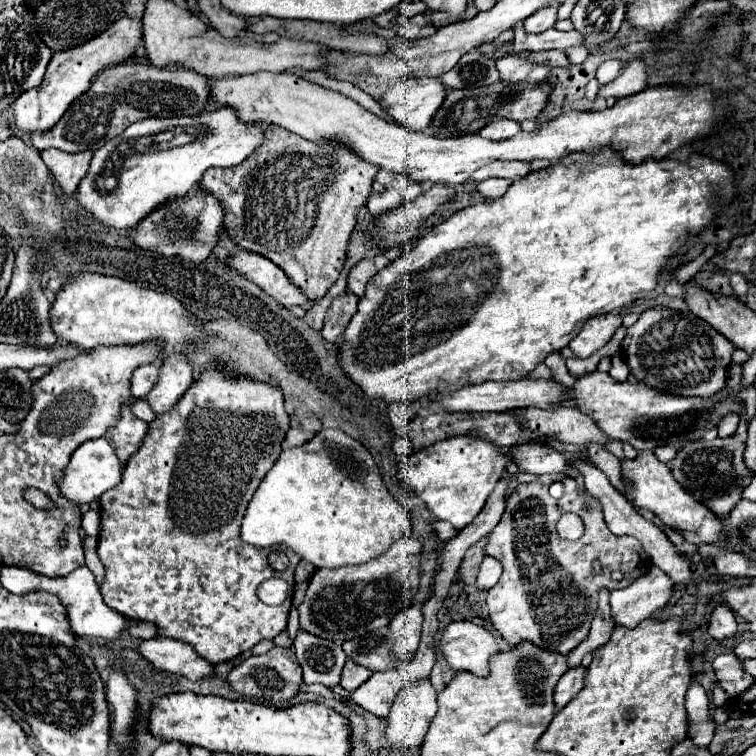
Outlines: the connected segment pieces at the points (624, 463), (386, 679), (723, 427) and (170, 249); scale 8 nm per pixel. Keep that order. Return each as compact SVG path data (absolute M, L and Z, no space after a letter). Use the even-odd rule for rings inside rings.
M637 452L637 458L621 460L621 482L625 486L625 498L633 502L637 510L651 510L663 524L683 534L683 538L695 546L705 542L723 542L727 536L727 526L721 524L703 504L699 504L691 494L687 494L671 476L667 464L657 460L653 452Z
M397 670L373 672L373 676L359 686L359 690L351 692L351 700L373 716L385 718L403 686L405 682L401 680Z
M727 414L719 422L719 436L731 436L737 430L737 424L739 424L739 416L737 414Z
M201 188L195 192L185 194L181 198L173 198L173 202L165 202L165 206L157 206L157 210L151 210L149 216L145 216L133 230L129 230L129 238L133 244L165 254L175 256L189 264L201 264L209 258L217 242L221 240L225 226L225 210L221 210L221 204L213 194L205 194Z

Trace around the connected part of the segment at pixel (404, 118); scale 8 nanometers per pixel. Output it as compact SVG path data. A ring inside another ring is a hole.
M409 76L393 84L379 100L379 106L397 124L423 132L445 96L445 86L437 78Z

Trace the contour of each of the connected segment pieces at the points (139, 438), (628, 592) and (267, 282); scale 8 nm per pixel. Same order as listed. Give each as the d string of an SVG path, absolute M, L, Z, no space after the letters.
M131 396L129 402L123 406L123 412L121 412L121 418L119 418L117 426L113 426L113 428L105 434L105 438L109 438L109 440L115 444L117 456L119 456L119 460L121 460L123 464L127 462L129 456L133 456L133 454L139 450L139 446L143 444L143 438L145 438L147 432L149 432L149 424L147 424L147 422L143 422L143 420L139 420L139 418L133 418L133 414L131 414L131 410L129 410L129 406L131 406L133 400L135 400L135 398Z
M651 568L625 590L611 592L611 618L615 626L635 628L667 604L673 580L659 568Z
M241 250L231 256L231 268L261 286L269 296L273 296L279 304L291 308L291 306L301 306L309 310L313 302L293 286L291 278L269 258L263 258L259 254Z

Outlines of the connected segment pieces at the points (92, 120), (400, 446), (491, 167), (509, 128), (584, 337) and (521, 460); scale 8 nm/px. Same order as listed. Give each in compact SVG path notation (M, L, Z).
M125 62L125 64L115 64L111 68L105 68L97 80L89 86L89 90L85 94L81 94L71 108L63 114L63 118L59 120L59 124L45 132L45 134L31 134L31 142L35 144L37 150L47 150L47 148L59 148L65 152L83 152L83 150L91 150L95 152L97 148L101 148L107 140L119 136L127 126L131 126L133 122L145 120L145 118L173 118L177 114L181 116L197 116L205 110L207 102L209 102L211 94L209 94L209 78L205 78L203 74L197 74L195 70L189 70L187 66L153 66L147 62Z
M397 437L392 442L391 448L396 455L407 455L413 453L413 445L407 438Z
M489 162L485 166L481 166L481 170L475 170L471 174L471 180L475 184L487 180L487 178L519 178L519 176L525 176L531 172L531 166L527 162Z
M507 118L503 120L495 120L495 122L489 122L487 126L483 126L479 130L479 134L487 140L505 140L505 138L513 138L517 132L519 132L519 124L517 122L511 122Z
M601 314L597 318L589 318L581 332L569 342L569 346L577 358L587 358L595 350L605 346L619 326L621 326L619 314Z
M517 444L511 446L511 462L519 468L519 472L529 472L535 476L567 472L567 456L557 452L547 444Z

